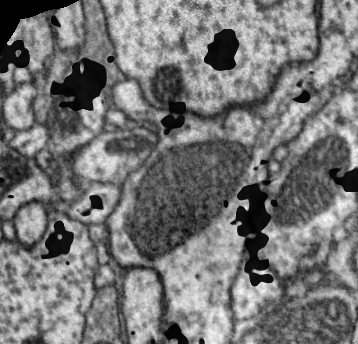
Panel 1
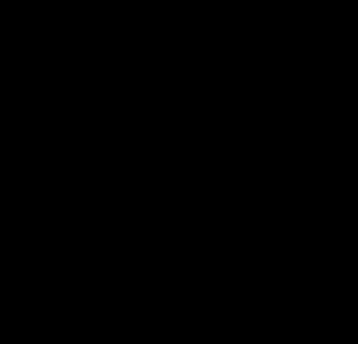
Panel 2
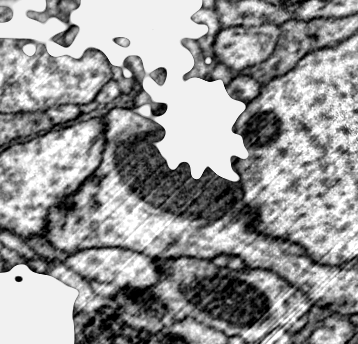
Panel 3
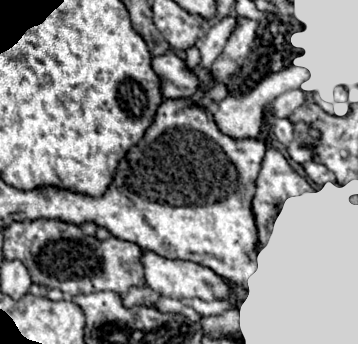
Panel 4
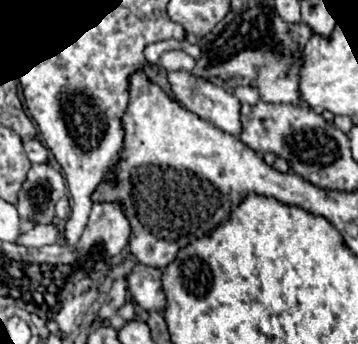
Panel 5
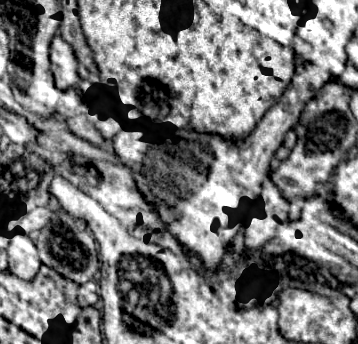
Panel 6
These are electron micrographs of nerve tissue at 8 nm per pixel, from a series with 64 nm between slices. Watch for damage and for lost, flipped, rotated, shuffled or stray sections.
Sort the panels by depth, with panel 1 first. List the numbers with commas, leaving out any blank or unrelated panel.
1, 3, 4, 5, 6

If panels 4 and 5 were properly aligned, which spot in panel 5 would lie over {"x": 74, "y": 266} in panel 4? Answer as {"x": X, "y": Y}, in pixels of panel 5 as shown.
{"x": 301, "y": 135}

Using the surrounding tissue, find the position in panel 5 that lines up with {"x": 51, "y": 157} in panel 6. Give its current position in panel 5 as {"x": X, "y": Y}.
{"x": 77, "y": 280}

